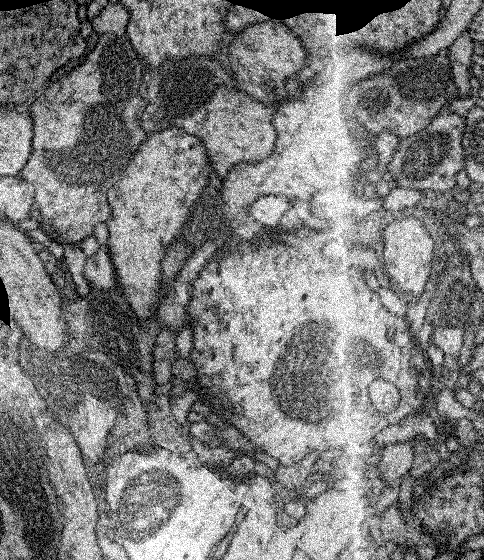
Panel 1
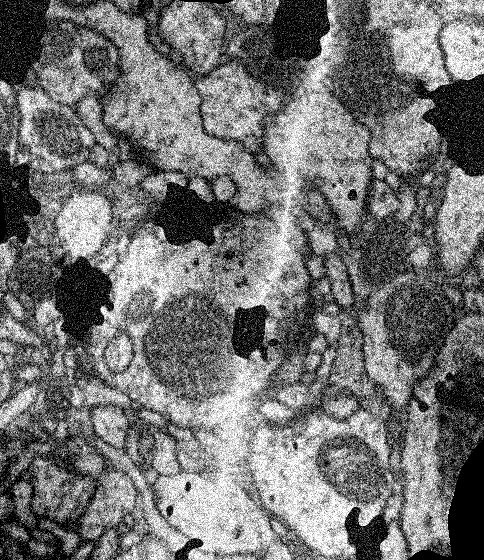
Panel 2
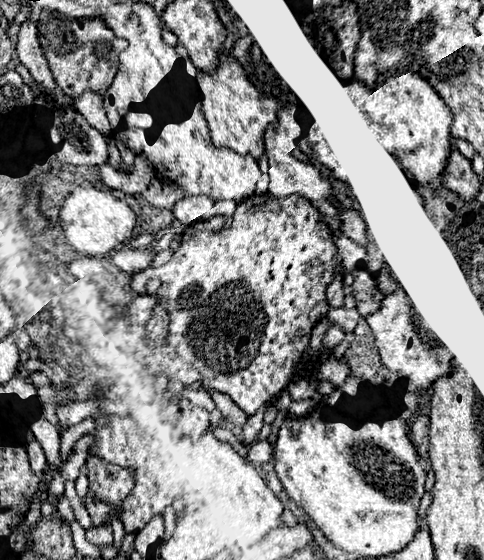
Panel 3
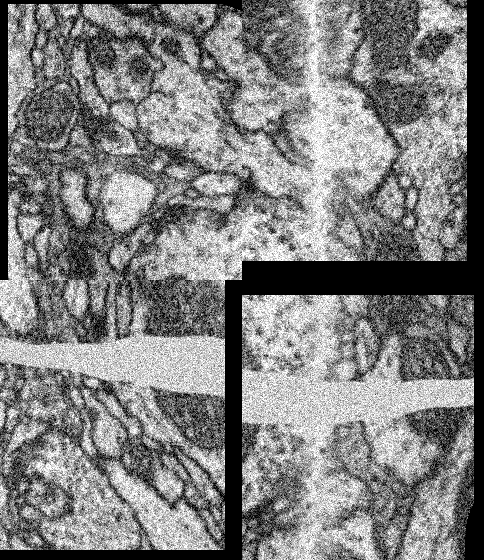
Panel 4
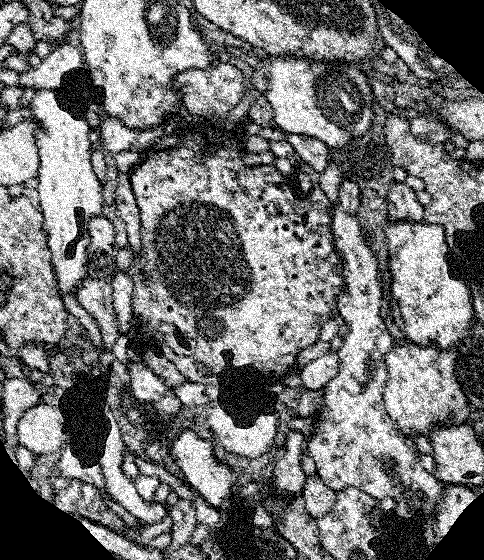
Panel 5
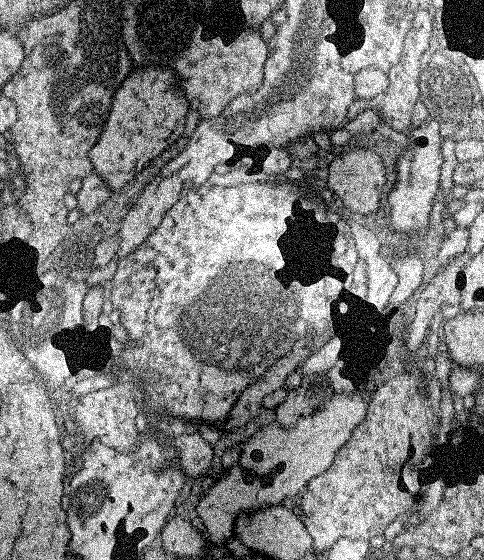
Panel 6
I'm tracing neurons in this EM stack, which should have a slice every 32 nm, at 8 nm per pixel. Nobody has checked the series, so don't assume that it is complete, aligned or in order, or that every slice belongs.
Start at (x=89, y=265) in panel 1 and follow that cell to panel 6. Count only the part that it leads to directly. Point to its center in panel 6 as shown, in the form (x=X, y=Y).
(x=94, y=192)

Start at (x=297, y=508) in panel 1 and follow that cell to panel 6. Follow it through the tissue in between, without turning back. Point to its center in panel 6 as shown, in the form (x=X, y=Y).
(x=195, y=454)

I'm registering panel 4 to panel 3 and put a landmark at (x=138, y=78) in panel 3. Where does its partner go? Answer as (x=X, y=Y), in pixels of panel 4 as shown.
(x=171, y=94)

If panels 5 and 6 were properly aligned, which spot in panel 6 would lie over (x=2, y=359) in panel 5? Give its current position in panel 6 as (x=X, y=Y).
(x=444, y=419)

